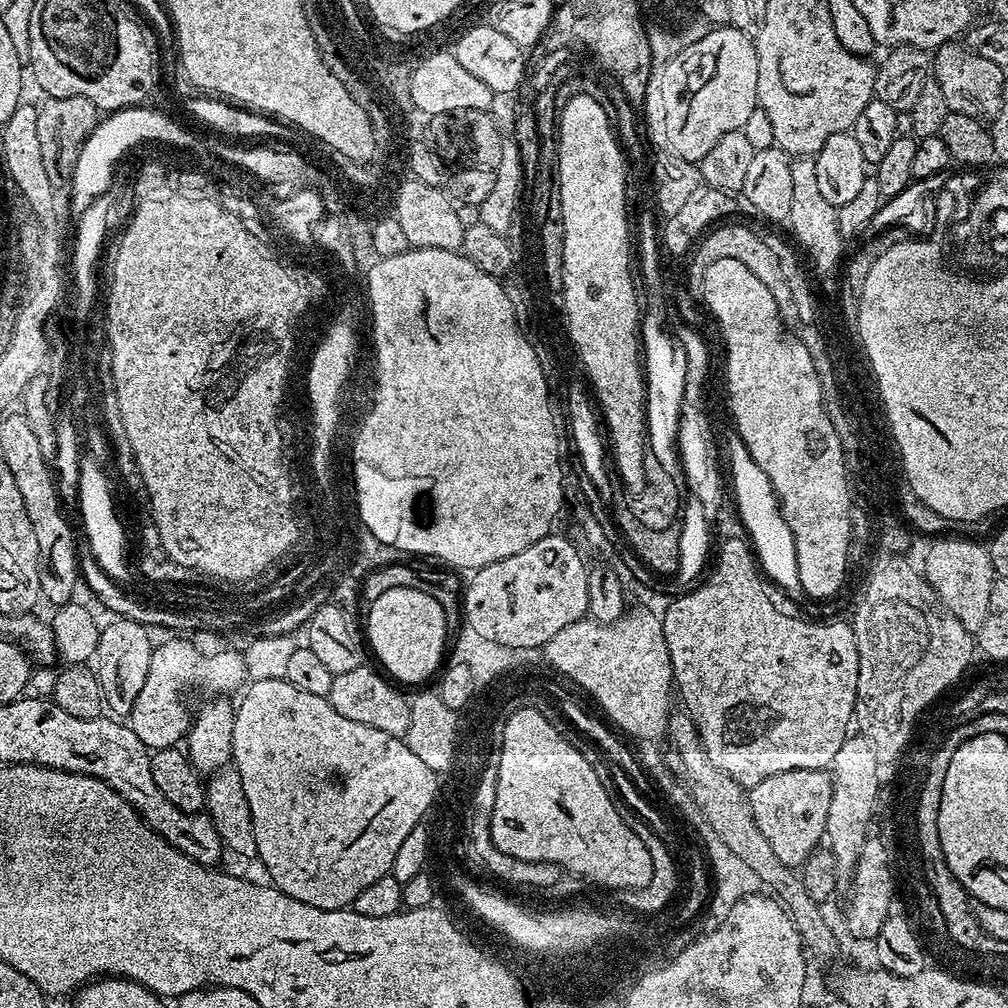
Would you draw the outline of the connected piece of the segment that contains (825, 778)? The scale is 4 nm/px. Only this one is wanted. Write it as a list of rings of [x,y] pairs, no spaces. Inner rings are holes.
[[[786,770],[782,774],[770,774],[752,788],[747,789],[748,805],[754,822],[766,842],[770,842],[781,862],[791,866],[803,865],[804,861],[821,847],[827,830],[827,814],[830,811],[833,777],[824,770]]]

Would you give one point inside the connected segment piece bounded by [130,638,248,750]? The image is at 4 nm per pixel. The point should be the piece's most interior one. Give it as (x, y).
(160, 717)

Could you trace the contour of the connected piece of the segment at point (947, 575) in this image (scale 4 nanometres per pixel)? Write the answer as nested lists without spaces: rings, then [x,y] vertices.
[[[948,538],[937,539],[940,540],[937,544],[929,546],[922,571],[941,604],[955,614],[968,632],[975,634],[986,619],[986,609],[990,603],[990,586],[994,579],[992,560],[988,557],[987,547],[975,539],[944,539]]]

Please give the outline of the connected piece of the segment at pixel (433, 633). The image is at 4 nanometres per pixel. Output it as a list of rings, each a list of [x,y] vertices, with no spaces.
[[[394,587],[378,594],[367,607],[366,644],[371,655],[373,652],[380,659],[379,667],[401,685],[420,684],[432,675],[433,679],[446,656],[444,639],[450,636],[442,606],[433,596],[423,588]]]

